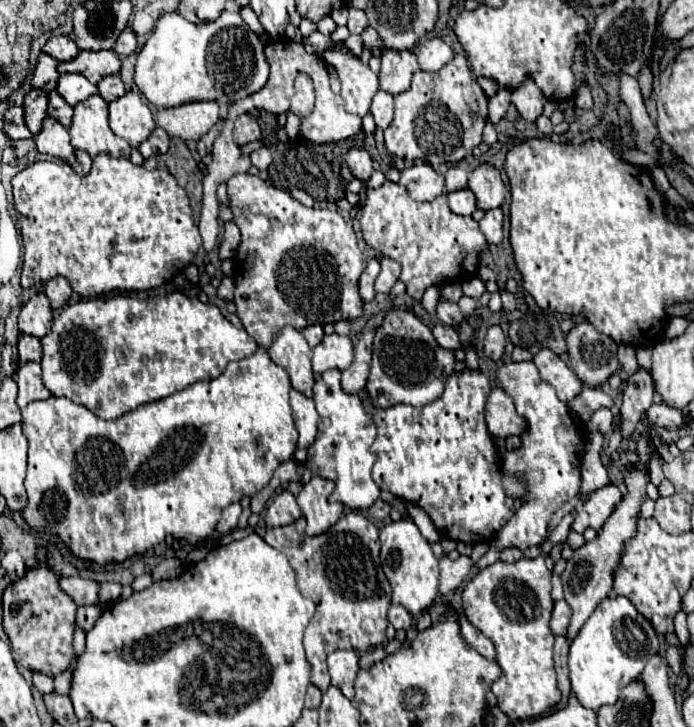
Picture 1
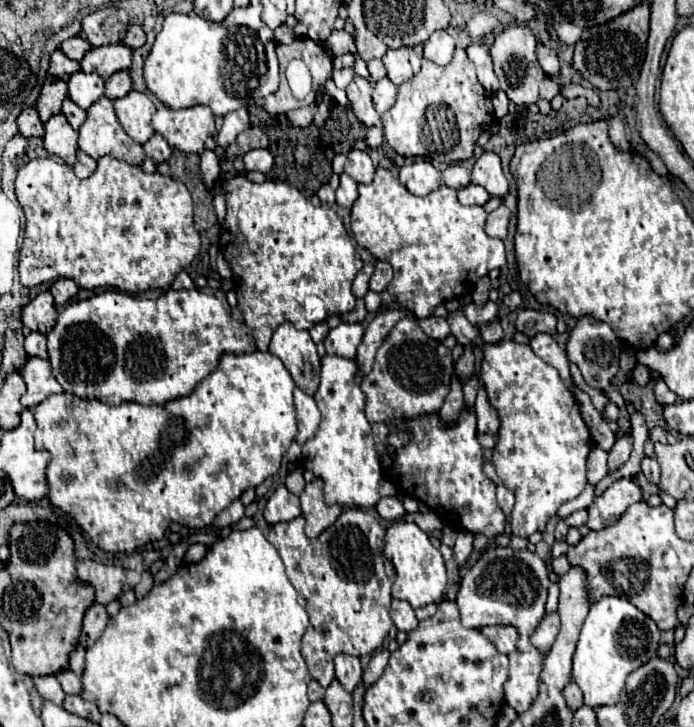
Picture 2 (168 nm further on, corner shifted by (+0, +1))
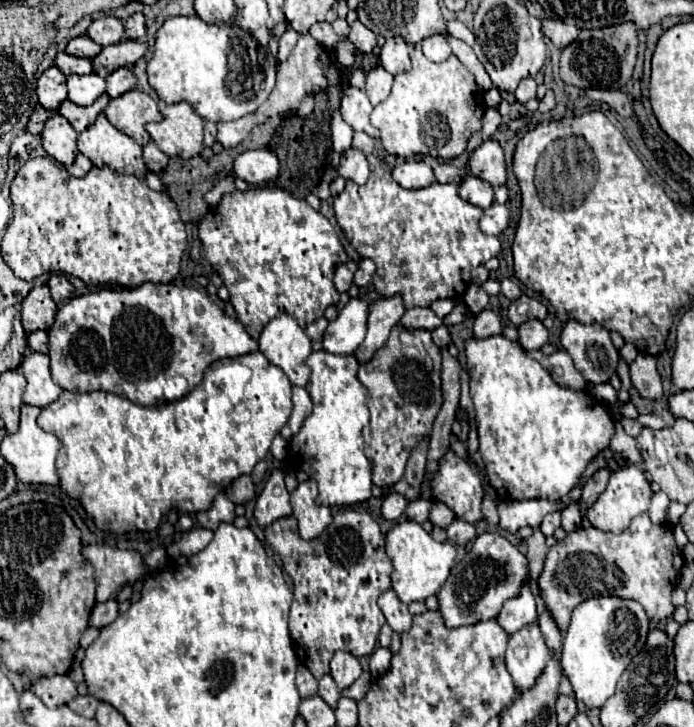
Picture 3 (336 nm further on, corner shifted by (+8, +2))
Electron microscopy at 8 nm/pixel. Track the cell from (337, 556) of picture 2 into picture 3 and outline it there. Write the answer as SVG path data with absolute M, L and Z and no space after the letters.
M342 508L334 514L332 524L314 540L302 540L296 530L296 518L280 518L266 528L266 542L272 546L274 554L280 556L284 572L294 582L294 602L290 610L290 636L294 652L302 666L306 666L314 678L328 674L328 662L334 652L350 652L356 658L370 656L378 642L378 632L384 626L384 614L380 612L376 600L382 592L390 588L392 562L384 552L384 536L380 526L368 512L358 512L354 508Z

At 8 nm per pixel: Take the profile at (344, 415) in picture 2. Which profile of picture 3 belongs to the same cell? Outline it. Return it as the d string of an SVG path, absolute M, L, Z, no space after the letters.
M324 350L312 352L308 356L308 366L312 370L310 382L306 390L310 392L310 398L314 402L314 412L304 420L304 426L300 434L296 434L290 440L290 450L298 458L300 468L318 484L318 504L326 506L350 506L358 502L366 502L370 498L372 488L372 466L368 458L364 456L364 440L362 440L362 428L368 424L368 408L366 408L366 390L360 386L356 372L358 362L352 354L328 354Z

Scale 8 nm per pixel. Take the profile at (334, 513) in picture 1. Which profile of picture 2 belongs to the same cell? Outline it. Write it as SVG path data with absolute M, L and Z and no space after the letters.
M314 479L306 483L306 489L300 495L302 515L306 519L306 535L310 539L318 537L326 527L333 525L340 516L340 505L327 505L324 502L324 481Z

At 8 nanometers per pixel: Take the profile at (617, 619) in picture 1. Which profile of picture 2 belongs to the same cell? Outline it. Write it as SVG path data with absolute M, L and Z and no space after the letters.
M602 597L590 605L588 617L582 625L580 639L574 653L572 679L584 693L584 703L588 707L618 703L624 689L626 677L648 663L660 645L660 629L656 623L636 609L628 599L622 597Z

